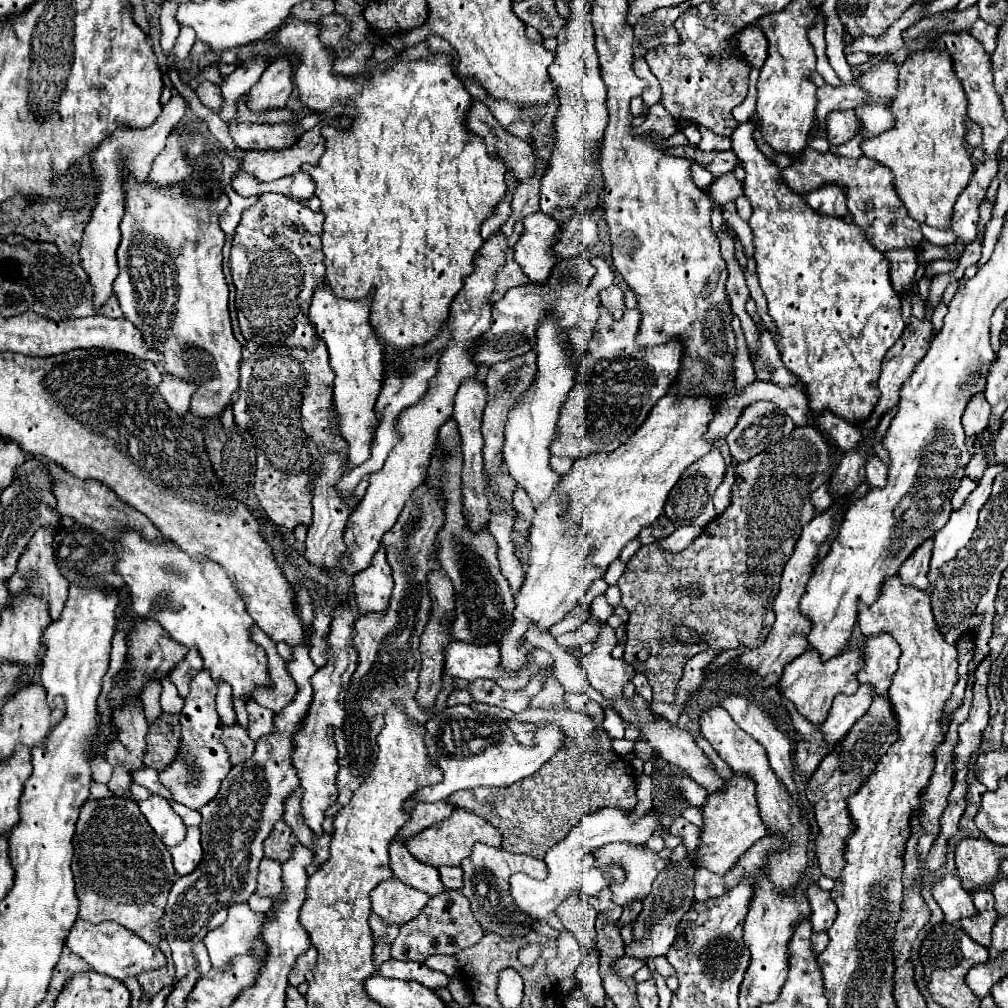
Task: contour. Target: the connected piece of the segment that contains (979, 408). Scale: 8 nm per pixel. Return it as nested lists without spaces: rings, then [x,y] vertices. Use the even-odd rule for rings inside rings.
[[[976,395],[970,399],[964,417],[962,417],[962,425],[966,431],[968,439],[976,439],[976,435],[980,435],[980,431],[988,429],[988,417],[990,417],[990,405],[984,399],[984,395]]]

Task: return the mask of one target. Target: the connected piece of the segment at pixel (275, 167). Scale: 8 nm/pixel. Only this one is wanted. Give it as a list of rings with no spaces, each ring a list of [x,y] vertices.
[[[320,127],[306,131],[292,147],[280,151],[246,151],[240,153],[242,165],[238,171],[248,171],[260,181],[276,181],[286,175],[294,175],[304,163],[316,163],[322,153],[324,137],[320,135]]]

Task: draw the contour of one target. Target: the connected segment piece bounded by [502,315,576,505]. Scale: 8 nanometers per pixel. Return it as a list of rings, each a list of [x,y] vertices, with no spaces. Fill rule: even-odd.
[[[548,315],[546,319],[540,321],[538,341],[536,341],[538,371],[536,371],[536,377],[532,381],[532,387],[528,387],[528,391],[524,391],[524,399],[520,399],[520,403],[516,403],[516,407],[508,413],[508,423],[506,423],[506,431],[504,431],[506,439],[504,439],[502,455],[504,455],[504,461],[508,465],[508,471],[518,481],[518,485],[524,487],[524,491],[528,493],[528,497],[532,499],[534,505],[544,503],[562,479],[550,467],[548,447],[554,439],[560,407],[562,407],[564,399],[568,397],[568,391],[574,385],[576,371],[568,365],[572,355],[566,355],[566,351],[562,349],[560,333],[562,331],[558,329],[552,315]]]

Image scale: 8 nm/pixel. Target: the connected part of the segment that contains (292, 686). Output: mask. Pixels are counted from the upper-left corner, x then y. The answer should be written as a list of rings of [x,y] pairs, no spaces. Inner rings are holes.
[[[260,627],[252,629],[252,639],[254,639],[254,643],[260,643],[264,647],[264,651],[268,655],[268,663],[270,663],[270,667],[268,667],[270,679],[274,681],[274,689],[258,689],[258,691],[254,691],[254,699],[262,707],[268,707],[278,715],[288,703],[292,703],[292,699],[296,695],[296,683],[288,675],[286,663],[276,651],[276,643]]]

